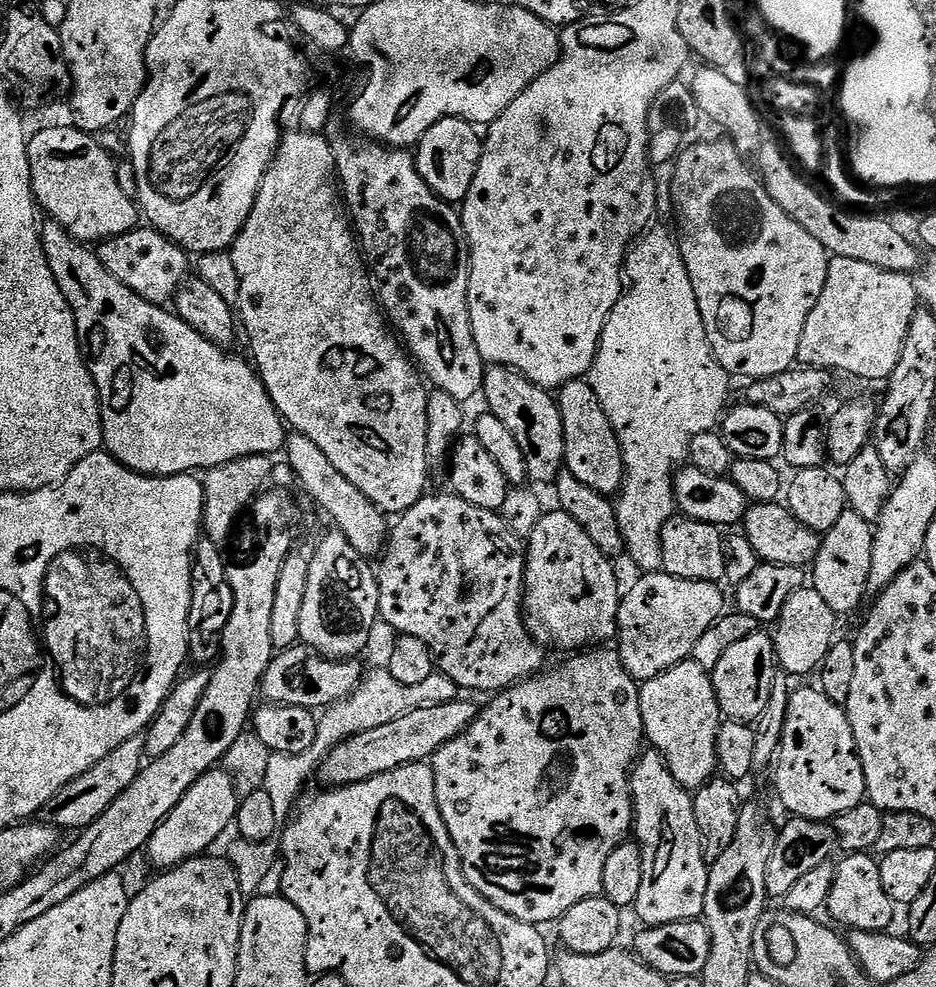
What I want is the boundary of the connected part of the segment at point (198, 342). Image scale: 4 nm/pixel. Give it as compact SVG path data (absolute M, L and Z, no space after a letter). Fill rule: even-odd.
M51 218L45 219L45 221L40 224L42 250L46 254L50 274L54 274L62 294L66 294L66 302L70 302L70 310L74 310L80 348L84 351L92 369L92 376L96 379L96 389L100 395L100 417L104 427L103 447L111 455L115 456L124 467L146 476L182 476L195 473L197 471L195 468L201 468L201 470L217 468L247 456L272 456L279 448L281 451L285 447L286 425L284 418L274 406L266 386L260 380L260 373L247 359L244 361L240 356L231 356L233 354L231 351L221 348L219 344L198 334L198 330L194 330L185 320L180 319L175 311L159 304L146 302L141 296L134 294L134 290L122 286L122 282L118 282L118 278L114 278L114 274L110 274L110 270L106 270L106 266L102 266L95 251L87 243L74 239L58 221Z

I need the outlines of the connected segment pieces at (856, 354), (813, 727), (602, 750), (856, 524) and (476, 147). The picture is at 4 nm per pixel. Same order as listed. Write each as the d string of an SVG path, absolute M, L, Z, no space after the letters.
M832 256L828 262L828 277L826 278L826 286L822 290L822 294L818 298L818 302L814 306L814 310L810 310L810 318L806 318L806 330L802 330L802 342L798 346L797 361L801 365L810 368L823 368L831 370L833 373L849 372L852 376L861 376L864 380L880 380L887 381L891 376L894 366L898 366L898 358L902 354L902 346L906 342L906 334L910 330L910 322L914 318L914 314L918 311L918 297L916 294L915 279L907 272L891 272L890 270L882 270L878 266L870 266L870 262L858 262L854 258L842 258L841 256Z
M798 687L789 698L788 713L785 718L784 733L781 736L779 753L775 758L776 792L784 803L784 808L793 817L801 820L831 821L838 814L854 806L865 803L864 767L856 752L854 734L850 730L848 713L843 707L821 692L819 687Z
M596 646L591 650L580 650L565 662L561 668L553 672L541 671L539 674L505 688L503 692L493 695L485 708L481 707L476 714L476 720L458 738L446 742L432 757L430 763L434 770L434 786L438 810L442 814L442 822L454 842L464 864L464 876L488 899L495 908L518 918L527 924L545 926L559 921L570 906L592 896L601 895L602 870L606 870L606 858L619 844L629 839L634 828L634 805L632 803L632 786L630 773L641 755L646 737L642 722L642 706L640 705L640 684L628 673L622 662L619 651L612 646Z
M846 510L832 529L823 533L816 562L810 568L810 584L818 594L822 594L826 606L837 614L854 611L866 597L873 535L873 525L851 510Z
M447 116L434 122L434 126L426 130L426 134L414 148L416 169L426 186L430 186L436 196L453 206L464 201L474 182L474 174L478 174L478 162L484 153L484 146L481 133L476 132L479 132L477 125L471 124L469 120Z

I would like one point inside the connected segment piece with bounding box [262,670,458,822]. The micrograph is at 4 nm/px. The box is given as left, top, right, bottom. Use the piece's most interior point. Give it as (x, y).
(377, 700)

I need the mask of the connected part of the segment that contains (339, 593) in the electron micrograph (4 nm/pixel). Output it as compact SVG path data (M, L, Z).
M329 531L329 536L320 540L316 553L311 553L308 565L310 578L306 582L306 598L302 602L300 619L300 640L315 652L329 658L356 658L368 644L372 636L372 627L378 624L380 615L380 581L375 567L370 565L369 557L358 554L350 542L340 532Z

